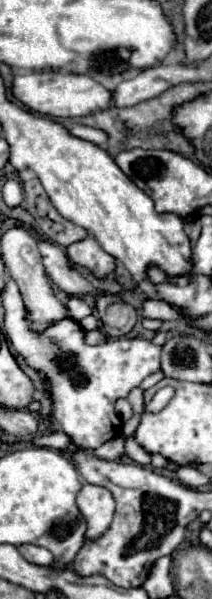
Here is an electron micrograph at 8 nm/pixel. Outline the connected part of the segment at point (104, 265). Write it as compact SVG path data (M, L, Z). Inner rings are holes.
M93 236L67 246L67 254L69 258L73 258L73 264L89 268L95 276L107 276L115 270L115 258L107 254Z

